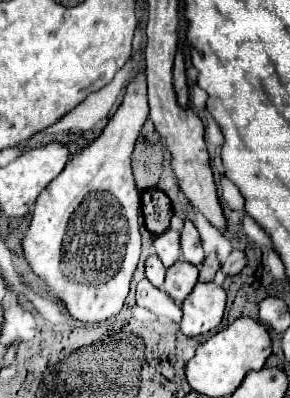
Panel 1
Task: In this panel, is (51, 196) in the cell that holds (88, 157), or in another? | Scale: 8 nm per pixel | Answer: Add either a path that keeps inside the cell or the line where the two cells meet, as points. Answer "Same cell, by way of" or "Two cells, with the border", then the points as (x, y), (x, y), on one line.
Same cell, by way of (68, 173)

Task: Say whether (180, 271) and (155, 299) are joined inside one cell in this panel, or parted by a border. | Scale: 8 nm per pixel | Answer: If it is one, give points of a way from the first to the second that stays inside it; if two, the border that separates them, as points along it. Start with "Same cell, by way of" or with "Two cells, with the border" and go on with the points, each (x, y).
Two cells, with the border (162, 289), (173, 300), (175, 300), (177, 304), (182, 305)

